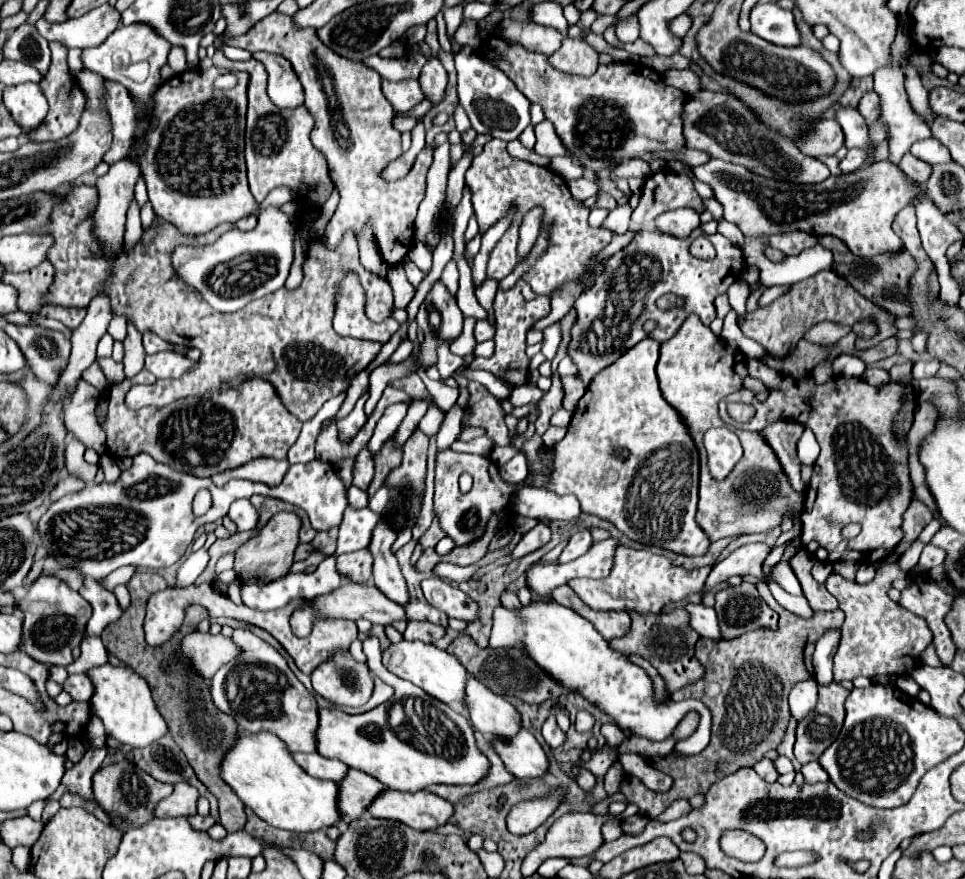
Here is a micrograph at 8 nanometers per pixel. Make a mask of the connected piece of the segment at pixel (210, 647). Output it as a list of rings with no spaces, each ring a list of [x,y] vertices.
[[[192,632],[182,640],[180,652],[190,658],[192,666],[206,680],[210,680],[220,666],[224,666],[226,662],[232,662],[232,658],[240,654],[240,646],[236,646],[232,638],[224,634],[214,636],[214,634]]]

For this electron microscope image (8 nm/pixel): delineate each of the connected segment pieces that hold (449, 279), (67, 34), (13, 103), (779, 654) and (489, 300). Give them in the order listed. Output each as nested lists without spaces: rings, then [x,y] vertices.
[[[450,260],[442,272],[442,282],[448,286],[450,294],[456,294],[458,290],[458,268],[456,268],[456,262]]]
[[[104,4],[88,14],[66,20],[60,24],[52,24],[44,18],[36,22],[36,30],[48,42],[62,42],[66,48],[92,48],[102,44],[120,24],[120,12],[112,4]]]
[[[24,82],[18,86],[10,86],[4,90],[4,106],[8,108],[14,122],[28,134],[28,130],[36,130],[48,112],[48,102],[38,84]]]
[[[772,604],[772,608],[780,614],[778,630],[754,630],[734,640],[708,640],[700,638],[696,644],[696,658],[706,668],[706,674],[700,682],[688,684],[676,690],[670,698],[684,700],[684,698],[698,698],[702,700],[712,712],[742,712],[742,734],[734,734],[732,738],[712,738],[704,752],[696,756],[662,756],[650,760],[652,766],[662,770],[664,774],[672,776],[674,784],[668,792],[658,794],[648,790],[640,780],[634,776],[626,776],[622,782],[622,794],[628,798],[630,804],[638,806],[638,816],[642,818],[656,818],[660,816],[674,800],[678,798],[692,798],[700,792],[706,792],[714,782],[720,778],[734,774],[740,768],[754,766],[758,760],[764,758],[768,750],[776,750],[784,740],[790,708],[788,708],[788,694],[796,682],[812,678],[812,652],[816,642],[828,630],[840,630],[844,622],[842,612],[814,612],[810,618],[800,618],[792,612],[786,612],[782,606]]]
[[[484,280],[484,284],[476,290],[476,298],[480,302],[480,306],[488,312],[488,322],[494,322],[496,324],[496,318],[494,318],[494,296],[498,292],[498,280]]]

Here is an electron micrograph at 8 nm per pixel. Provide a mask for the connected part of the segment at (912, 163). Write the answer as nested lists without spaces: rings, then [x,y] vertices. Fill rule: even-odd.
[[[908,152],[902,156],[898,166],[904,170],[904,174],[908,174],[908,178],[912,178],[914,182],[920,182],[920,184],[926,184],[930,174],[932,174],[932,166],[928,166],[926,162],[916,160],[916,156],[912,156]]]

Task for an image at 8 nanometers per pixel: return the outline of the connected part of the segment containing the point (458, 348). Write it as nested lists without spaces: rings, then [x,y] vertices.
[[[464,318],[464,328],[460,332],[460,338],[454,344],[450,344],[450,352],[452,354],[456,354],[456,356],[468,356],[468,354],[474,352],[474,348],[476,348],[476,340],[472,336],[474,324],[476,324],[474,318]]]

